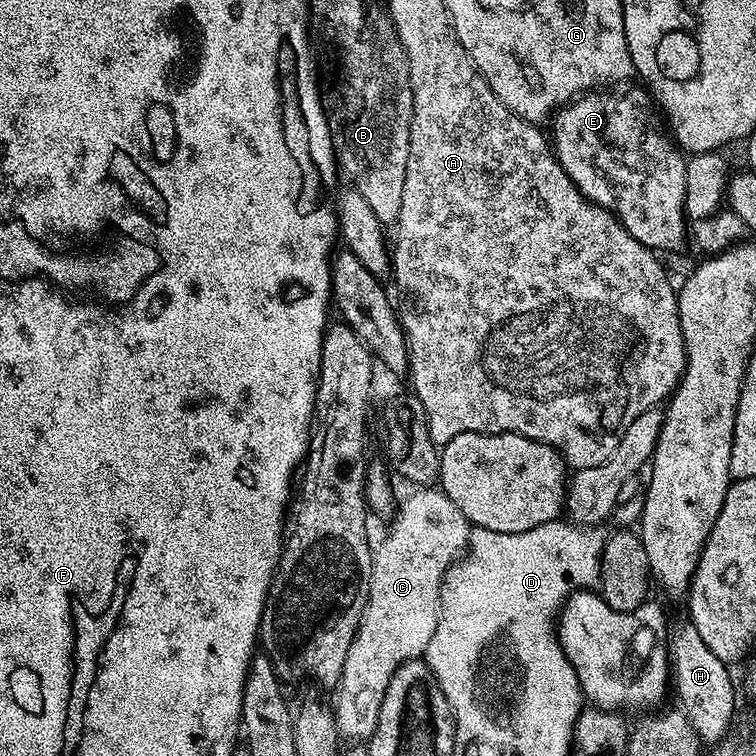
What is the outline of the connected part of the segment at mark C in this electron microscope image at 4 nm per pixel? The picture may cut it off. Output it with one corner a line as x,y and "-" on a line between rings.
424,486
413,492
416,492
413,496
408,496
405,500
403,497
402,503
391,517
392,525
389,526
384,541
375,545
366,610
350,646
350,654
346,654
346,666
342,666
340,683
334,689
336,730
348,742
371,740
378,726
378,710
382,710
382,698
386,698
386,686
390,686
390,678
394,678
396,671
406,661
423,657
438,626
440,587
444,585
444,575
465,555
468,546
469,522
443,491

